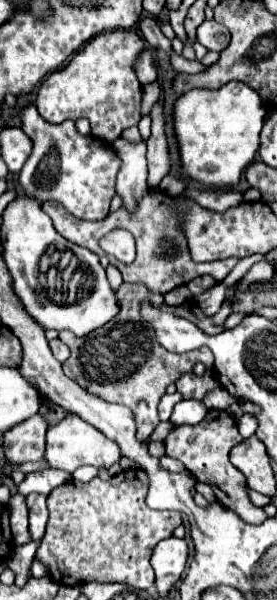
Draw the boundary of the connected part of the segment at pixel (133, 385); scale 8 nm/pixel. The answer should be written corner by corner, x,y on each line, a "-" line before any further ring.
125,282
117,290
117,298
121,300
121,312
103,328
97,328
83,338
77,338
69,330
59,332
59,338
71,348
71,356
65,360
65,374
89,394
99,396
105,402
129,406
137,420
137,438
141,442
147,442
151,432
159,424
157,404
165,394
165,388
173,384
181,374
189,372
197,360
211,368
213,354
205,346
187,354
165,352
165,348
161,348
157,340
153,340
153,328
149,328
149,324
145,324
139,314
141,300
147,298
145,284

